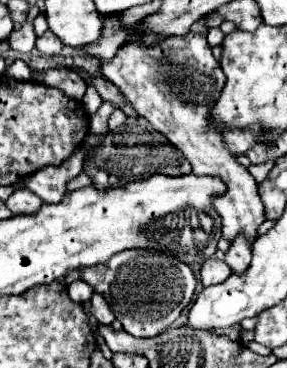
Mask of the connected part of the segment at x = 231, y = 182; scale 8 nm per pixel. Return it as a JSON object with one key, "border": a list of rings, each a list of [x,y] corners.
{"border":[[[205,17],[199,19],[183,37],[167,37],[159,41],[155,35],[143,37],[139,31],[133,37],[135,39],[129,39],[117,49],[113,59],[99,65],[101,75],[117,85],[133,109],[185,155],[193,167],[193,175],[213,175],[225,183],[227,191],[213,197],[213,207],[223,223],[223,237],[233,241],[237,233],[245,233],[251,235],[249,239],[255,239],[257,227],[265,221],[257,183],[237,161],[235,153],[229,151],[221,135],[203,129],[205,119],[209,117],[209,107],[213,107],[221,87],[225,85],[225,73],[207,43]]]}

